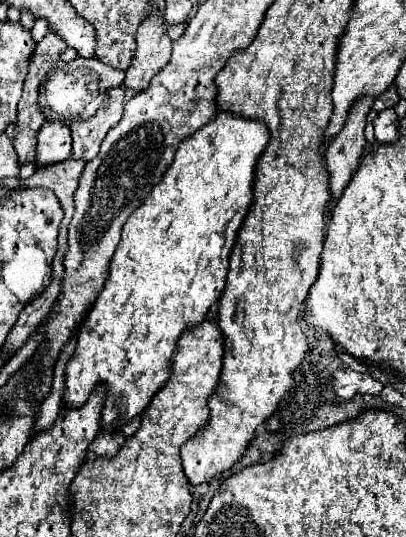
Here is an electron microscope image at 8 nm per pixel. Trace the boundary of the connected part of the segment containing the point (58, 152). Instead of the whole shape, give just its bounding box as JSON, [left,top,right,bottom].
[37,121,71,165]

